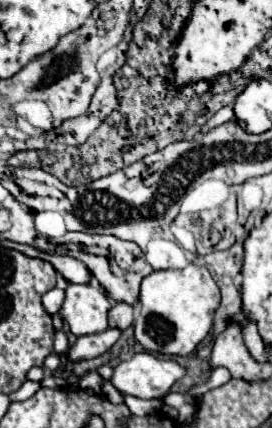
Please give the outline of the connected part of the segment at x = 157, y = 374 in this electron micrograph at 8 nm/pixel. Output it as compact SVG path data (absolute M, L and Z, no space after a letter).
M141 352L113 368L111 384L121 394L131 394L137 398L161 398L183 374L185 368L181 368L177 362Z

